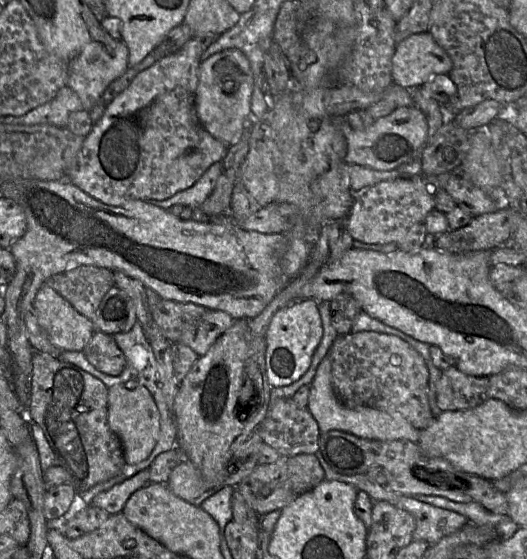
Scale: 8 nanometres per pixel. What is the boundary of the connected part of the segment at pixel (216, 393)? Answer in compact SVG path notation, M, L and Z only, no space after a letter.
M236 319L192 366L179 384L173 406L177 426L176 448L211 484L225 480L225 467L236 450L263 421L270 404L265 337L254 336L251 319Z

